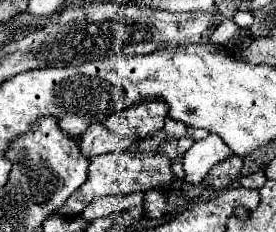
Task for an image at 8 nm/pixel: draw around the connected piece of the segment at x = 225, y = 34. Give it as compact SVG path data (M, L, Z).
M222 18L222 22L218 24L218 28L214 30L214 34L210 36L210 42L214 42L214 44L228 42L236 32L238 32L238 26L236 26L232 20L228 20L228 18L224 20L224 18Z

